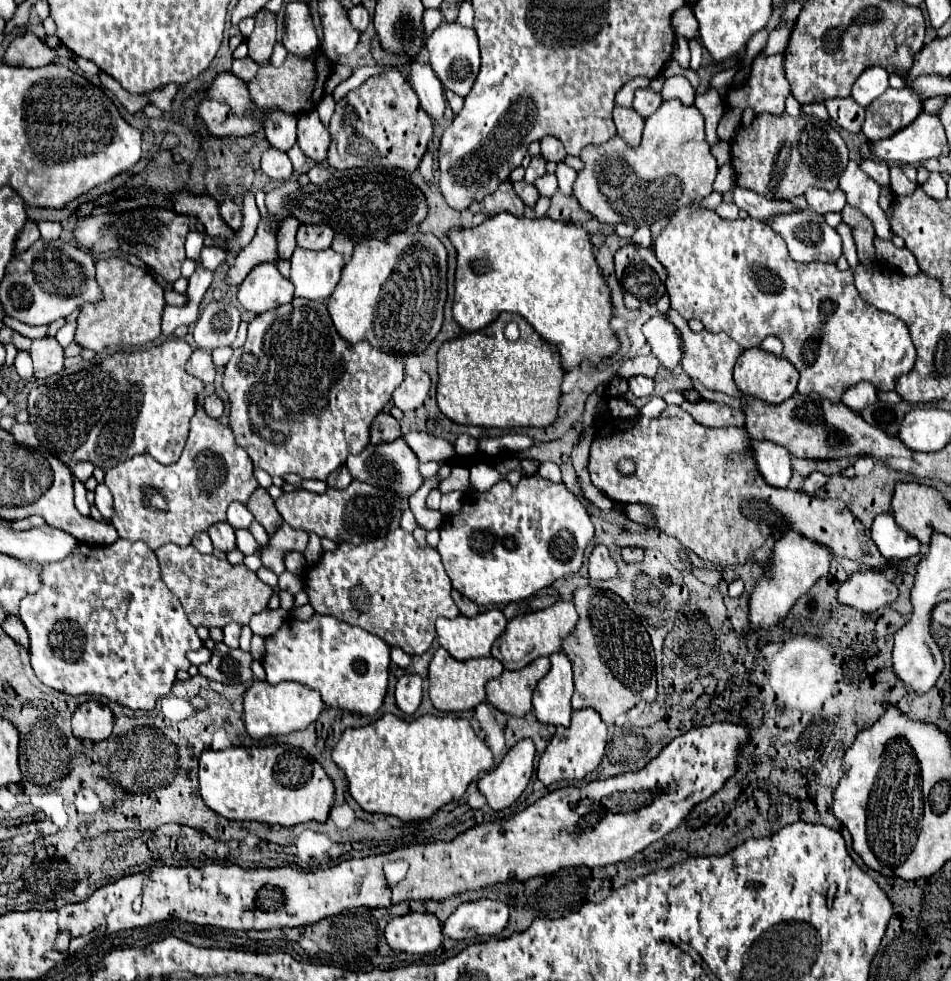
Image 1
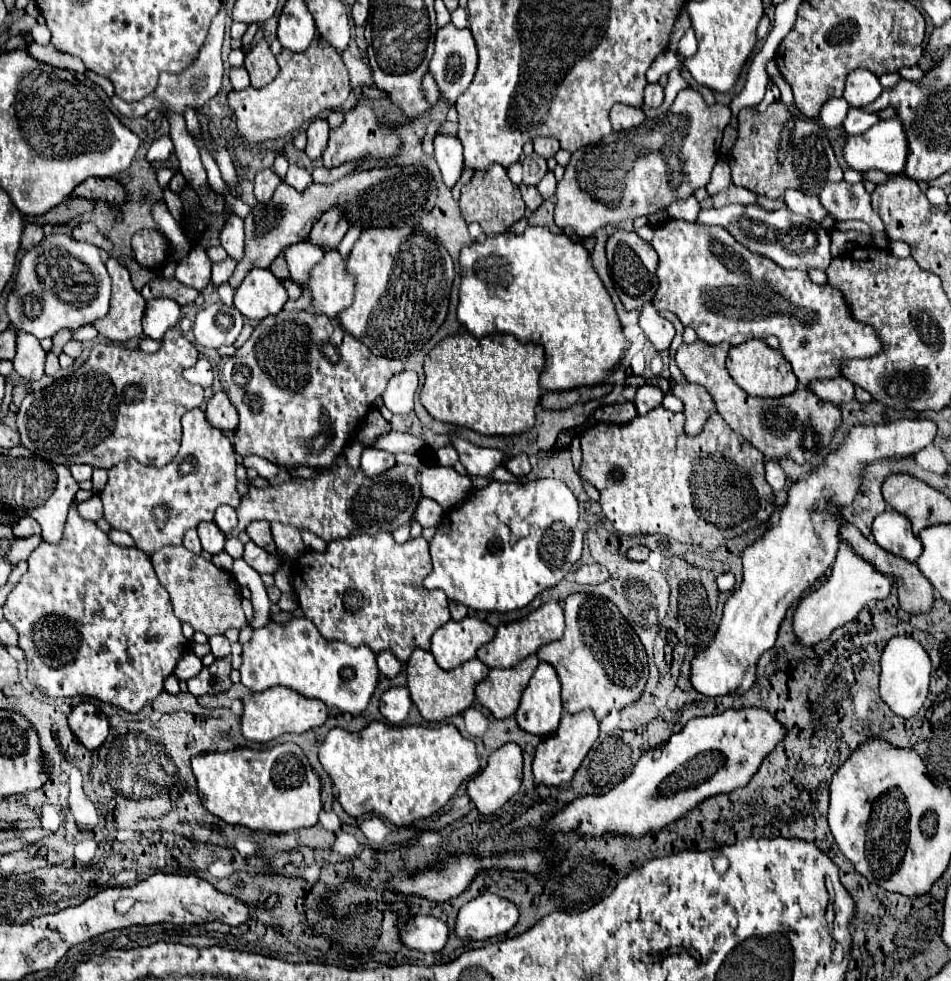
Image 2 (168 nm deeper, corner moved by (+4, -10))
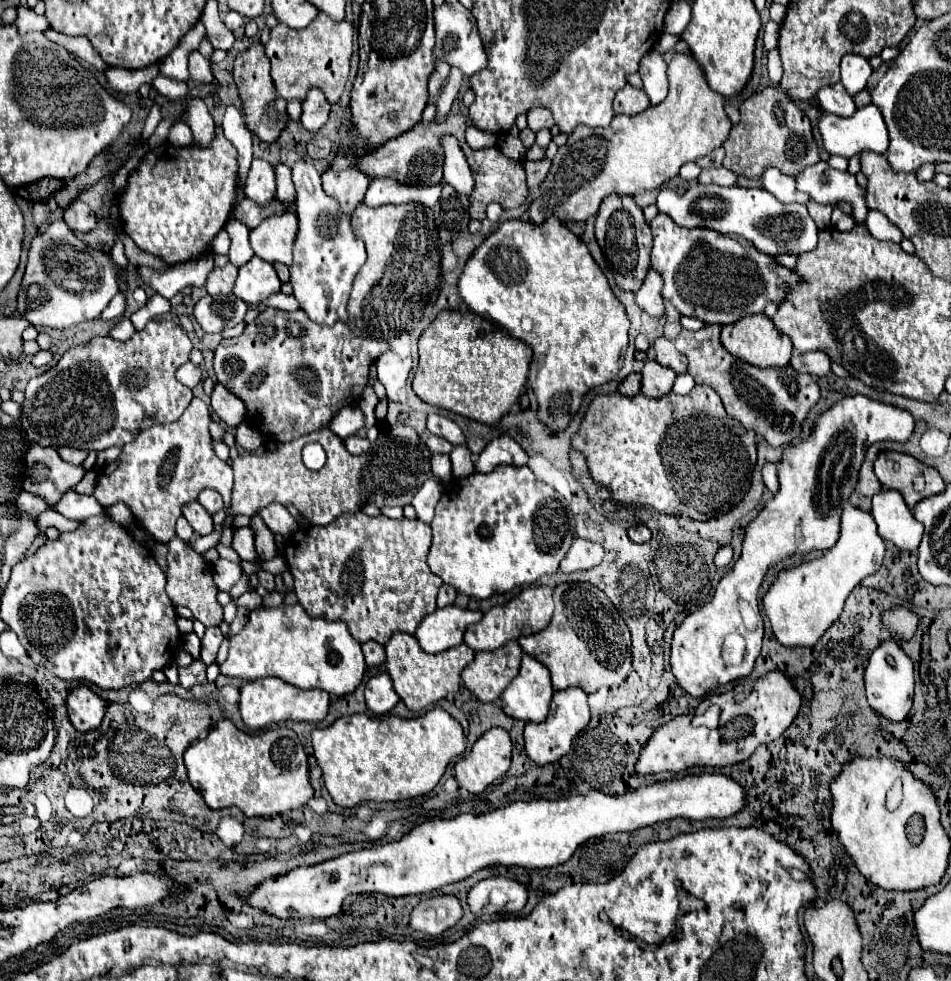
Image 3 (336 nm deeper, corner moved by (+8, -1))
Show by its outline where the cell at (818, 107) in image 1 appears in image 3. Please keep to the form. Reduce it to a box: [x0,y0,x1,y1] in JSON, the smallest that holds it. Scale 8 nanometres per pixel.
[763,20,779,52]

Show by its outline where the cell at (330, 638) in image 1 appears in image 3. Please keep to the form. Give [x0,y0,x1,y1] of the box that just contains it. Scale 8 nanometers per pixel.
[219,604,365,696]

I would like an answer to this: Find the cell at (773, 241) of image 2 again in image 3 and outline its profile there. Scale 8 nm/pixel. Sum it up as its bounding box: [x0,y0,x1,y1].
[657,182,817,254]

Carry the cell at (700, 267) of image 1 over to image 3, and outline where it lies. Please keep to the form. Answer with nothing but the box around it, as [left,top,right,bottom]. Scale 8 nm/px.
[651,214,799,324]

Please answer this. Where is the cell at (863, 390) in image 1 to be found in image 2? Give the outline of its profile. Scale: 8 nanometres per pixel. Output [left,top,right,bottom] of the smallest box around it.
[813,377,855,405]

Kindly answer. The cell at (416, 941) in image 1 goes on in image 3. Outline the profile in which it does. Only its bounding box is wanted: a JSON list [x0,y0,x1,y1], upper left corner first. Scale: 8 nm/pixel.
[411,896,463,936]

